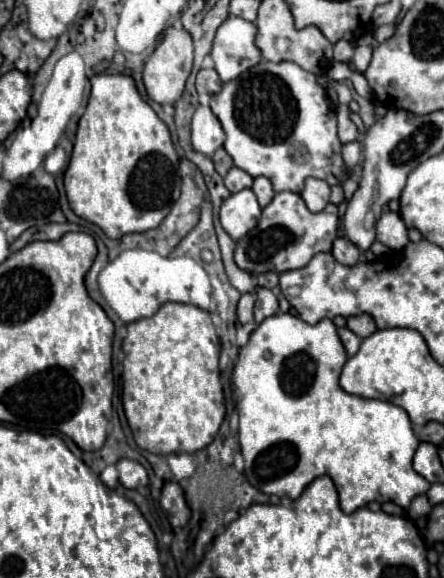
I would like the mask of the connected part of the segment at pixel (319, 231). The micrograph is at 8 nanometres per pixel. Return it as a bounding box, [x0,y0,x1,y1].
[234,192,340,276]

